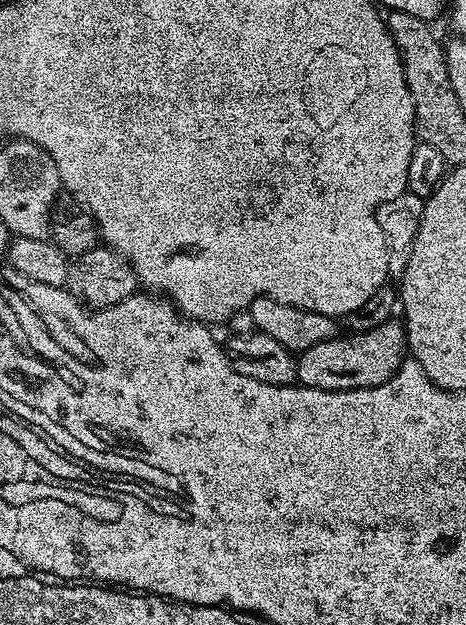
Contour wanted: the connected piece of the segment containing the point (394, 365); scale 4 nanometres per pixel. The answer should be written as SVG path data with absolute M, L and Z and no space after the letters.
M399 319L387 320L374 330L337 335L334 340L318 342L296 356L296 378L303 387L345 392L351 388L373 388L386 382L406 359L408 334Z

